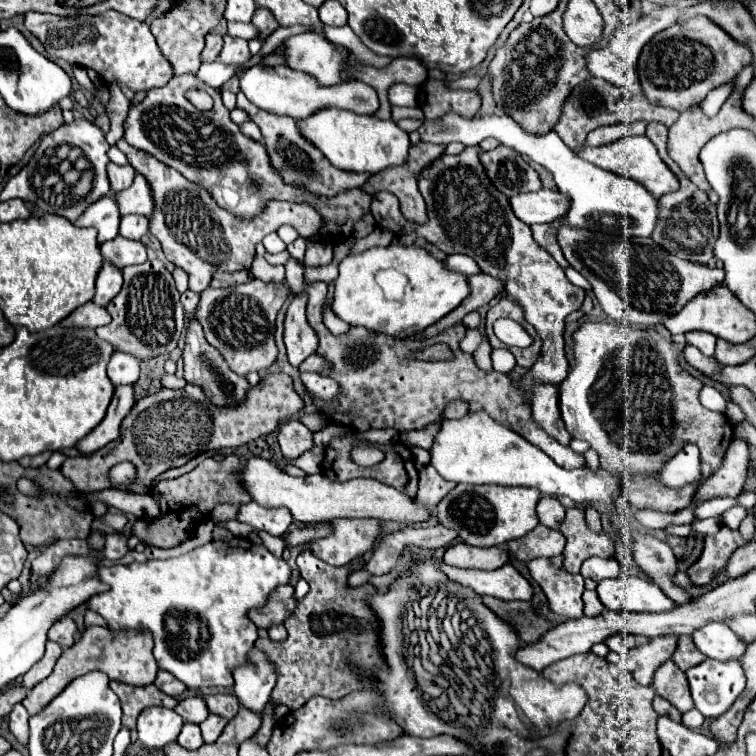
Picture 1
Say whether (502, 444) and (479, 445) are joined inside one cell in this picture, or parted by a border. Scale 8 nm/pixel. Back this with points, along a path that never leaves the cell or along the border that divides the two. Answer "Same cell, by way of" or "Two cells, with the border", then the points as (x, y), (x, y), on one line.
Same cell, by way of (491, 444)

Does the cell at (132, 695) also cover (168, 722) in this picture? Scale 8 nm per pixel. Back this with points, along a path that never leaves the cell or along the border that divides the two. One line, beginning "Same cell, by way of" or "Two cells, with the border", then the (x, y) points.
Two cells, with the border (135, 732), (137, 729), (137, 717), (140, 715), (140, 712), (143, 712), (146, 708), (151, 708), (152, 706), (164, 706), (164, 708), (174, 709)

